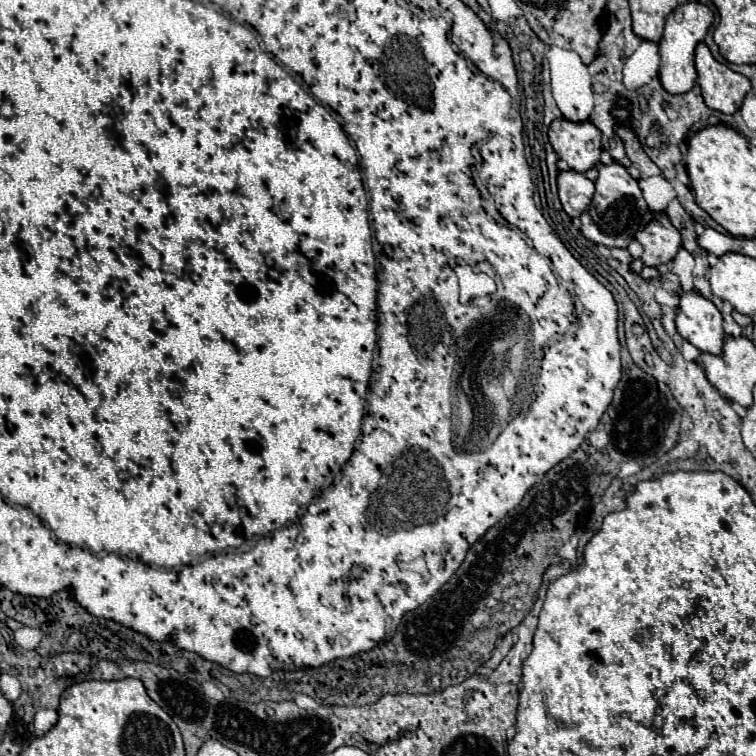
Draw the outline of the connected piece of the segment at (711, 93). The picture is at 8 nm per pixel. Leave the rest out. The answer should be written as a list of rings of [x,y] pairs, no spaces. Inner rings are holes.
[[[704,42],[696,46],[696,70],[704,102],[708,106],[724,114],[740,110],[742,100],[750,90],[750,80],[746,76],[718,62]]]

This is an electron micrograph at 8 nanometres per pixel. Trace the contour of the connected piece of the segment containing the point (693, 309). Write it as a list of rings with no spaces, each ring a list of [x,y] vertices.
[[[696,290],[680,292],[680,306],[676,312],[676,330],[692,342],[698,350],[720,354],[722,352],[722,314]]]

